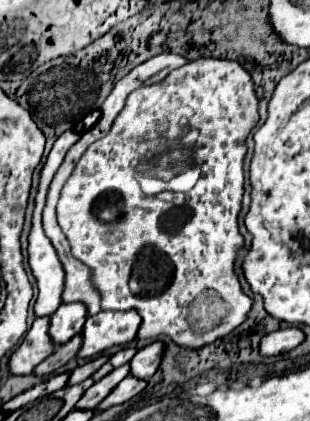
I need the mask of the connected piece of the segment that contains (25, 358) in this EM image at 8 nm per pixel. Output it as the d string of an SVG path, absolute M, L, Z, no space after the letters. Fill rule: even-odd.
M40 316L34 320L22 344L10 356L12 374L30 374L44 358L48 358L54 352L54 342L48 334L48 326L48 316Z

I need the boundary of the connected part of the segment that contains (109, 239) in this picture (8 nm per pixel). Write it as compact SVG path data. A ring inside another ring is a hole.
M198 58L168 74L164 82L134 90L128 96L124 110L114 120L112 130L84 152L84 158L80 158L74 172L66 180L58 202L58 224L72 246L72 254L92 268L94 286L102 294L102 310L138 310L142 316L138 338L158 338L164 334L180 346L200 348L230 334L250 312L252 300L240 290L238 276L232 268L236 252L244 242L238 232L238 214L244 194L242 164L246 156L246 136L256 122L258 98L254 94L250 74L232 60ZM182 106L194 110L188 122L200 134L196 140L200 180L190 192L174 194L172 202L160 202L152 196L144 196L134 180L134 170L138 164L138 138L154 132L158 122L164 122L170 112ZM130 286L142 286L140 296L134 294Z

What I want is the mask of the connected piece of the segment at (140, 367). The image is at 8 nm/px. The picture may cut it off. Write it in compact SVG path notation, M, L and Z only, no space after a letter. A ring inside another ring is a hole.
M152 342L152 344L140 348L130 362L132 376L150 378L158 370L162 354L164 354L164 344L162 342Z

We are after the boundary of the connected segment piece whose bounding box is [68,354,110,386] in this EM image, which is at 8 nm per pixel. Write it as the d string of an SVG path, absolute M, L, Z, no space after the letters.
M104 354L104 356L96 356L96 358L92 358L90 362L86 362L86 364L82 364L82 366L78 366L76 370L72 370L72 374L70 374L70 380L68 380L68 386L72 386L72 384L78 384L78 382L84 382L86 378L90 378L104 362L108 362L110 360L110 356L108 354Z

